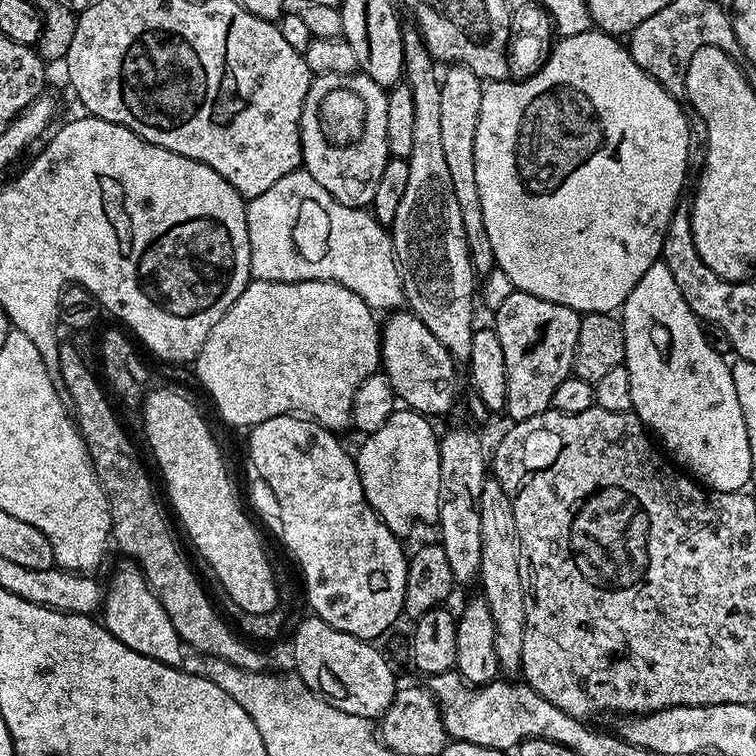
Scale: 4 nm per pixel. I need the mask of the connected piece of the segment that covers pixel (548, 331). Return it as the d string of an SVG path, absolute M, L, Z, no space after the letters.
M515 290L496 308L494 327L498 339L502 342L502 354L506 357L506 406L504 412L509 421L515 422L534 418L538 414L552 408L554 390L558 385L573 375L572 363L578 346L578 326L581 313L570 306L562 306L558 302L550 302L546 298L538 298L534 294L526 294Z

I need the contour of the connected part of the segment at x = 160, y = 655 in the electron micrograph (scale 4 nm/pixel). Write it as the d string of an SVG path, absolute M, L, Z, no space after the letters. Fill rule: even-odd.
M127 558L121 561L110 580L109 588L107 585L104 592L100 612L104 627L135 653L154 658L164 665L181 667L185 652L183 640L171 625L157 596L150 590L144 572Z

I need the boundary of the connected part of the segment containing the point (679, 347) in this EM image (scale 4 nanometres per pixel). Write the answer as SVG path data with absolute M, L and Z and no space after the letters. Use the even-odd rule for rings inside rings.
M663 259L656 260L654 266L638 278L638 286L630 290L623 302L623 312L626 338L623 364L630 370L632 411L649 433L654 434L663 451L703 487L713 492L747 489L754 462L750 458L746 418L742 406L738 406L738 390L734 390L732 369L729 361L724 361L727 359L712 348L701 321L690 310L686 298L682 298L682 290L678 290L678 282L674 282L674 274L670 274L670 266L666 266Z

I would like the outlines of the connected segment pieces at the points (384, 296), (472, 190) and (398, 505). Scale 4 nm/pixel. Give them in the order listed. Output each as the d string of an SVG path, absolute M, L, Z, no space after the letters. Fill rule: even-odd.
M297 170L286 174L286 178L278 178L266 194L251 197L246 207L248 241L252 247L250 266L255 279L287 284L303 280L333 281L358 294L369 308L378 312L392 312L405 303L400 270L387 227L378 223L367 209L348 207L335 200L326 189L318 186L318 182L314 182L308 172Z
M453 64L443 69L440 93L442 107L439 124L442 151L446 158L446 167L450 170L454 194L458 197L458 206L462 209L462 226L466 226L466 242L470 250L472 268L477 277L484 278L496 268L494 250L490 250L490 238L486 235L486 222L482 222L482 202L478 198L478 181L474 171L474 138L478 130L478 114L482 114L484 84L469 68Z
M401 407L379 430L363 437L364 445L354 456L368 505L401 538L407 538L416 524L435 525L440 518L440 442L432 424L420 412Z

